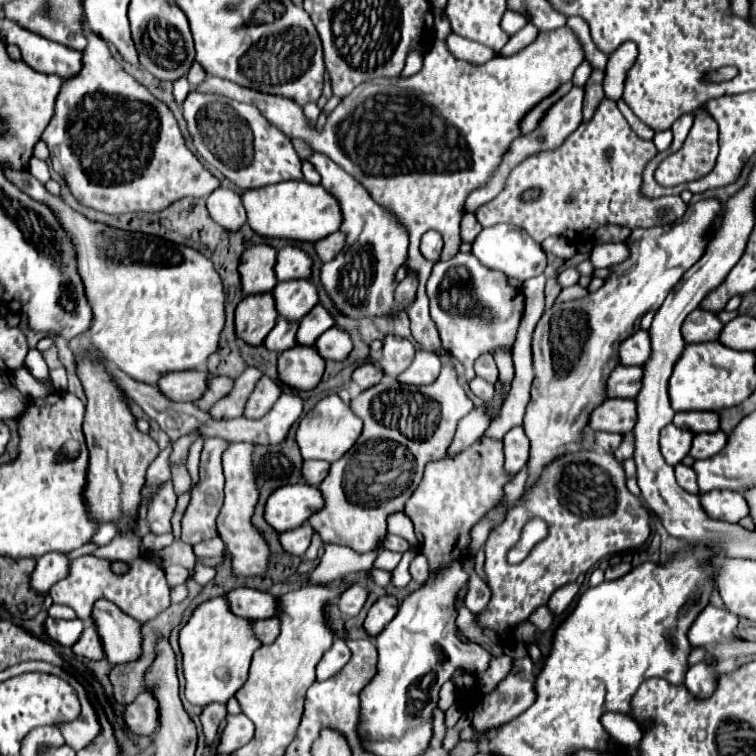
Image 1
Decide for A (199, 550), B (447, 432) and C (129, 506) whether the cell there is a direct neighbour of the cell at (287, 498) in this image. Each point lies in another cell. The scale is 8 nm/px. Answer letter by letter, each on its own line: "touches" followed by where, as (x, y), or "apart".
A: apart
B: touches (323, 501)
C: apart

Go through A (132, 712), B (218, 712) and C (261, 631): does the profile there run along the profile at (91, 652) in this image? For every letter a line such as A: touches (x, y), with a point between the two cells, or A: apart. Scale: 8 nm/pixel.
A: apart
B: apart
C: apart

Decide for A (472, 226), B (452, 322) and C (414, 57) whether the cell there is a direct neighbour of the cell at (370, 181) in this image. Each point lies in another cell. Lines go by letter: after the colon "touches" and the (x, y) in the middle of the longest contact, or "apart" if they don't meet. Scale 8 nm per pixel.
A: touches (460, 228)
B: touches (429, 310)
C: touches (417, 72)

